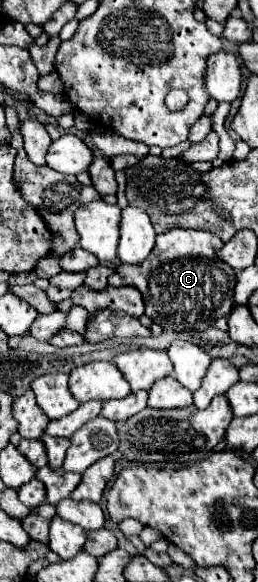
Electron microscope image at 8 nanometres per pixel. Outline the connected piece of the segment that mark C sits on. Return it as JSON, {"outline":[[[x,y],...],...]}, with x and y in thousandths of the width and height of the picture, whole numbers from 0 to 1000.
{"outline":[[[663,393],[640,404],[609,404],[601,431],[570,448],[539,455],[469,455],[453,469],[430,473],[422,490],[477,493],[477,490],[523,490],[562,514],[562,541],[593,548],[616,562],[655,562],[678,569],[795,569],[810,558],[833,555],[849,545],[880,545],[911,524],[911,466],[849,448],[841,428],[864,424],[864,414],[833,407],[833,400],[810,397],[740,397],[740,393]]]}

